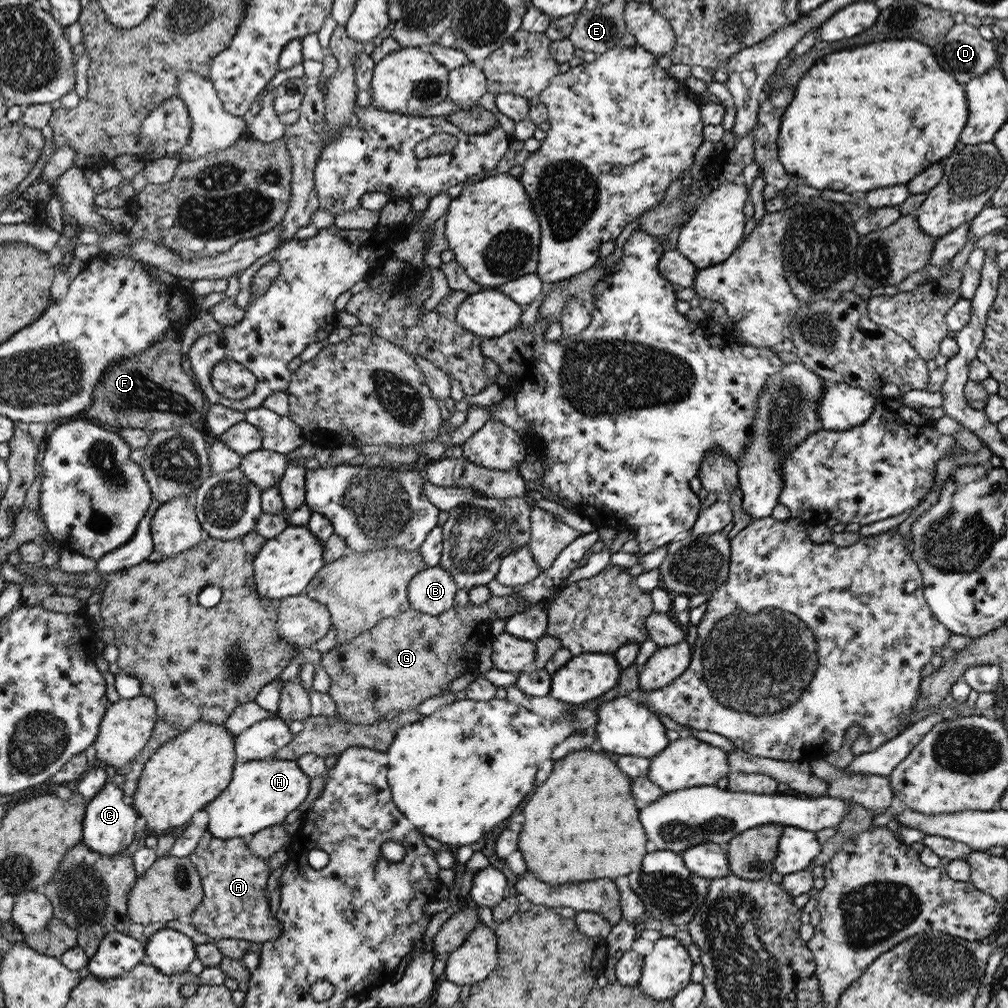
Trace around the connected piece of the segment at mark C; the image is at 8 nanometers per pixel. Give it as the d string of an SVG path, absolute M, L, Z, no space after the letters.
M107 782L97 796L88 802L81 842L89 846L90 850L105 856L124 852L134 840L134 822L138 818L138 812L134 811L132 804L128 804L128 800L120 784Z

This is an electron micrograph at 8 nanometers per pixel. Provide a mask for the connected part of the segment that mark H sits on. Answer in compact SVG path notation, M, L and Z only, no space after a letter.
M268 758L237 764L228 788L205 807L210 812L207 830L216 838L247 839L262 829L282 824L290 810L298 810L300 802L306 798L308 782L308 775L293 760Z

